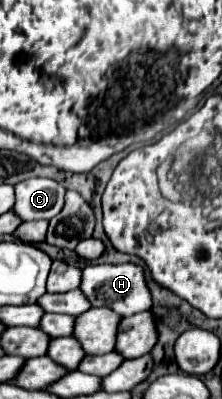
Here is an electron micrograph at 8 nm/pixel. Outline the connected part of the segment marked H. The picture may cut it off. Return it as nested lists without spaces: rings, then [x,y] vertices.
[[[89,264],[81,272],[79,290],[85,292],[91,306],[113,308],[119,316],[131,316],[151,308],[151,294],[145,284],[143,268],[137,264]]]

